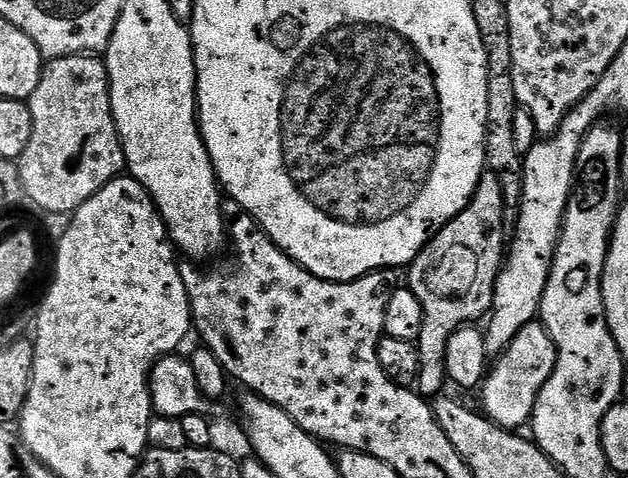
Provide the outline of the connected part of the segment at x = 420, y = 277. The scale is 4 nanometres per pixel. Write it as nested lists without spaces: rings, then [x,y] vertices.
[[[492,172],[483,173],[469,207],[460,211],[460,215],[453,217],[443,229],[438,230],[420,250],[418,258],[411,261],[408,266],[410,272],[408,287],[414,292],[416,299],[420,299],[420,307],[424,311],[424,327],[416,342],[420,355],[420,379],[416,389],[427,399],[437,398],[445,390],[442,388],[447,388],[448,339],[452,339],[456,330],[473,326],[478,320],[481,322],[494,308],[494,284],[502,271],[504,246],[508,241],[507,234],[506,237],[502,234],[502,228],[506,225],[506,208],[508,202],[500,187],[500,179]]]

